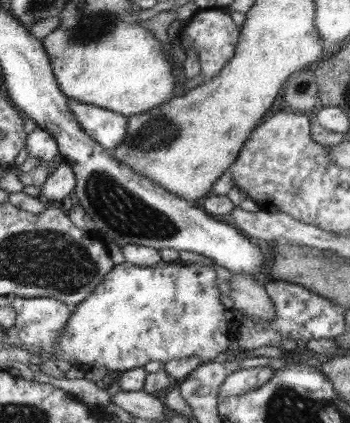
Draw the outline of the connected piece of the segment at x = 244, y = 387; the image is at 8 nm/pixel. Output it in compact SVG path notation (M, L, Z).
M250 367L250 369L240 369L226 377L220 392L218 392L218 402L228 399L232 395L243 395L244 393L256 390L256 388L266 384L272 377L273 369L267 367Z

